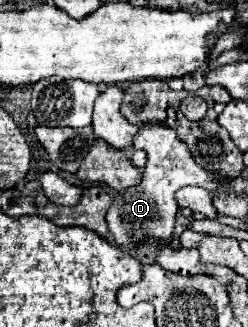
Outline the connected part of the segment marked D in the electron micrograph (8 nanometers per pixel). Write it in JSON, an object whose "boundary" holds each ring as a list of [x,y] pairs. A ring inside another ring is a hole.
{"boundary":[[[141,123],[137,127],[137,135],[133,137],[133,147],[147,151],[147,165],[143,171],[143,179],[139,185],[129,187],[125,193],[113,197],[113,205],[107,213],[109,231],[119,247],[137,245],[139,239],[145,237],[171,241],[173,247],[179,247],[179,239],[173,233],[175,213],[179,207],[175,203],[173,193],[187,185],[199,185],[207,187],[209,191],[215,191],[219,183],[213,179],[209,171],[201,169],[195,163],[185,143],[181,143],[177,131],[173,131],[173,127],[165,127],[165,123]]]}

